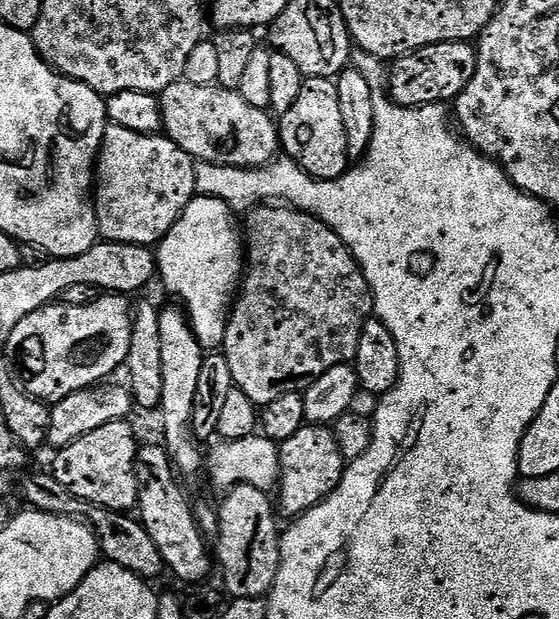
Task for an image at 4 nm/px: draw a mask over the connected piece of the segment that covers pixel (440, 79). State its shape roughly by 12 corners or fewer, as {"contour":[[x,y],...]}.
{"contour":[[471,42],[401,55],[388,73],[400,107],[455,101],[476,72]]}

